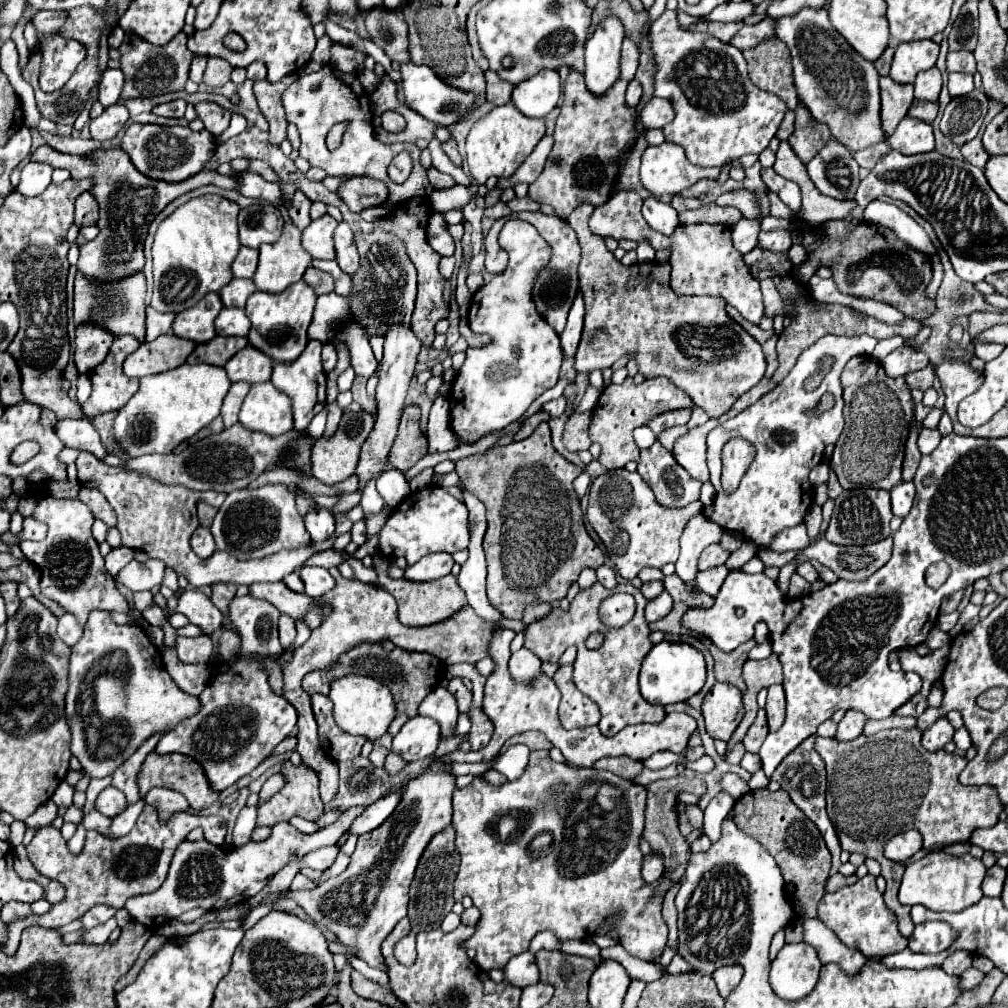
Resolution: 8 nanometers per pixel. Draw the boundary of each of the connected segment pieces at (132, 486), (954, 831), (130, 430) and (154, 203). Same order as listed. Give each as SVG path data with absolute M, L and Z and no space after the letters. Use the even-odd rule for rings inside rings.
M85 451L79 453L75 464L77 478L79 478L81 486L97 488L99 492L105 494L107 502L115 510L127 510L125 512L127 516L117 516L119 518L117 530L121 532L123 546L143 550L149 558L163 560L177 574L185 576L189 580L189 584L195 588L213 584L213 582L233 582L233 584L279 582L287 574L301 568L313 554L331 548L335 538L349 532L353 526L351 520L347 520L347 518L343 518L343 514L339 514L339 518L335 518L335 534L331 538L327 538L327 542L311 542L311 546L303 546L299 550L281 550L279 554L273 554L273 556L267 556L261 560L251 560L251 562L239 562L237 558L233 558L229 552L225 551L215 551L211 557L203 560L189 546L189 538L191 538L193 530L199 526L197 502L203 498L207 504L215 504L215 508L219 508L225 500L225 494L197 492L197 490L189 490L185 486L165 486L165 484L159 484L147 476L141 476L135 472L125 472L123 468L107 466L105 462L99 462L93 454Z
M917 728L881 730L873 736L861 734L849 742L817 736L815 748L827 764L827 814L837 830L841 848L879 860L881 875L886 880L884 902L897 916L899 932L909 938L913 932L909 908L897 900L905 867L883 856L885 842L907 828L933 834L933 846L967 842L973 830L997 824L1003 804L993 786L959 784L957 778L967 766L967 758L945 750L925 750L921 746L921 730ZM921 788L925 788L923 798Z
M183 364L171 372L145 376L139 392L119 410L113 426L115 438L131 458L155 452L169 454L177 444L219 416L229 386L231 382L225 370L211 364Z
M39 146L33 154L31 154L33 162L47 162L53 164L53 168L69 168L73 178L93 178L95 180L95 188L91 190L91 194L95 194L97 202L99 202L99 210L101 210L101 218L97 222L97 226L101 228L99 236L87 244L81 244L81 256L77 262L77 268L95 278L95 280L119 280L123 276L129 276L133 272L143 270L145 266L145 256L143 256L143 244L147 238L147 228L153 222L153 218L175 198L179 198L181 194L201 188L205 184L215 184L219 188L227 188L233 190L237 188L237 180L229 178L229 176L219 176L217 172L209 172L209 170L201 170L199 174L195 174L193 178L187 178L187 182L159 182L153 178L147 178L143 174L139 174L139 170L131 164L131 160L127 158L127 154L121 148L113 148L113 150L95 150L89 156L79 154L79 156L69 156L69 154L61 154L57 150L53 150L51 146Z

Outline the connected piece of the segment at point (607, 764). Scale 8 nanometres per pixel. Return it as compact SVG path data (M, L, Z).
M603 758L599 762L595 762L593 768L597 770L607 770L607 772L613 772L624 779L631 779L635 768L638 768L638 774L643 769L642 762L635 762L631 758Z

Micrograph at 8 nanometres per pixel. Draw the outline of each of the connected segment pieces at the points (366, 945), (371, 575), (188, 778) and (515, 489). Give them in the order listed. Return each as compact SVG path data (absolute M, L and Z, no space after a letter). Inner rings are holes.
M467 736L439 742L429 772L407 784L399 808L383 826L359 836L357 848L351 854L351 864L343 874L325 880L312 890L275 893L275 896L265 900L265 904L284 897L297 900L297 904L319 926L337 936L339 944L357 948L369 966L383 970L385 964L379 954L381 942L395 928L395 924L407 916L409 884L413 880L417 862L433 834L451 824L451 794L455 790L455 778L445 770L447 764L443 764L439 756L457 750L459 742L463 740L467 740Z
M351 558L351 560L347 560L351 566L353 566L353 570L355 570L355 576L361 580L361 582L367 582L367 584L377 584L377 578L375 578L375 570L373 568L365 568L363 564L361 564L361 560L355 560L355 558Z
M151 752L145 762L141 764L141 770L137 774L137 784L139 784L139 794L141 798L145 798L145 794L155 788L155 786L163 786L163 788L171 788L175 792L181 792L187 800L189 800L189 808L193 812L199 812L199 810L205 810L209 808L211 804L215 804L219 800L219 794L211 790L211 786L207 784L207 778L205 778L205 772L203 768L193 762L189 756L183 756L183 754L167 754L167 756L159 756L155 752Z
M541 422L535 432L521 442L459 460L455 472L467 490L473 492L487 508L489 526L483 538L483 550L487 558L487 596L489 602L505 614L505 618L521 620L529 604L557 602L565 598L569 586L577 582L577 576L583 568L597 570L605 562L603 550L585 530L583 510L573 490L573 480L583 472L583 468L571 464L553 448L547 422Z

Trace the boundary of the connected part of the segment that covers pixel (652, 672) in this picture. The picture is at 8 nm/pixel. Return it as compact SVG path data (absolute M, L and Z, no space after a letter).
M661 642L651 648L651 652L645 656L641 674L639 674L639 686L641 686L641 696L649 704L675 704L675 702L685 702L693 694L697 694L703 684L705 684L707 672L705 672L705 658L703 654L689 646L689 644L671 644L671 642Z

